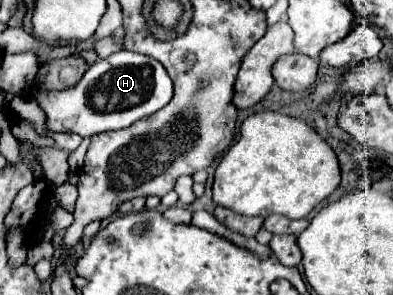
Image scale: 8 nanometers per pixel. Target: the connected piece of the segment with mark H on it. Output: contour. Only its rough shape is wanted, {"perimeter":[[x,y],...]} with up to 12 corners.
{"perimeter":[[128,50],[36,92],[50,132],[84,138],[164,108],[164,66]]}

